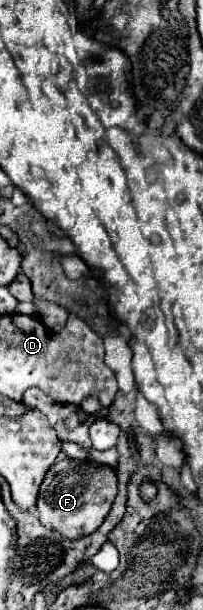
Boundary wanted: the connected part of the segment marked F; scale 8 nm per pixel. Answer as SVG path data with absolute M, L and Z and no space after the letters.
M64 453L58 455L52 469L46 473L40 485L38 511L40 523L48 529L58 531L66 539L80 539L94 533L106 519L114 499L116 499L116 471L110 465L100 465L94 461L78 461Z

